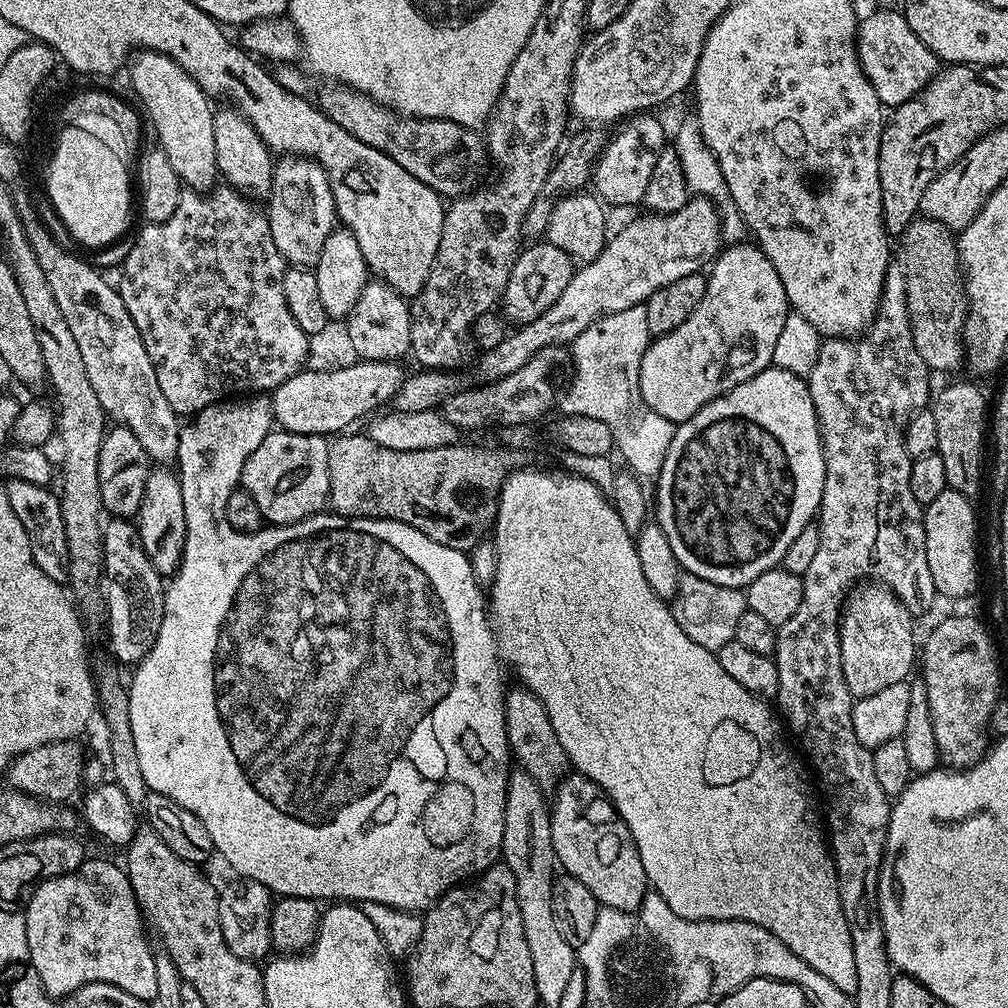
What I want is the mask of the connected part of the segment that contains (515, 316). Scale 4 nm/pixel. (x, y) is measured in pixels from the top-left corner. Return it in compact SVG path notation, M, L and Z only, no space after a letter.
M547 242L534 243L538 244L532 244L529 248L527 245L516 257L514 266L510 270L510 278L504 287L502 316L505 321L513 320L513 325L516 326L534 322L536 318L546 314L546 310L550 310L550 306L558 302L558 294L566 290L566 282L570 282L574 271L574 261L566 254L566 250L558 250L558 246Z

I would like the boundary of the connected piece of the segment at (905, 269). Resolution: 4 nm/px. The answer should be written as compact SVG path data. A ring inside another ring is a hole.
M927 218L911 220L898 238L898 267L906 278L906 310L910 316L910 334L922 362L933 373L956 368L966 356L962 343L968 299L964 297L962 269L956 250L956 236Z

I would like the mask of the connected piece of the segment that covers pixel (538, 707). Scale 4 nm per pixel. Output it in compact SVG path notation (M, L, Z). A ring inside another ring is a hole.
M523 686L509 687L504 693L504 725L506 726L506 734L508 735L508 747L511 755L514 757L521 769L530 774L530 778L534 778L534 782L539 786L541 792L545 794L555 793L556 788L560 785L560 781L569 775L568 756L570 760L570 752L564 749L565 741L562 739L561 733L554 726L554 722L550 722L550 714L546 714L546 706L542 706L542 702Z

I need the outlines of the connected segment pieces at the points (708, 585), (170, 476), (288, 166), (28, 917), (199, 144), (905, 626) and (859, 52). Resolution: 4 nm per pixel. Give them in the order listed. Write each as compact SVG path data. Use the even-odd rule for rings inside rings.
M684 572L670 607L677 629L683 632L685 640L698 642L700 648L706 648L714 654L726 646L726 642L736 639L738 618L748 611L748 597L739 588L718 586L714 582L706 582L706 578Z
M156 466L149 471L146 494L138 513L138 527L146 558L154 562L154 570L165 578L175 576L186 546L186 506L182 506L179 475L171 467Z
M280 158L272 169L272 189L266 197L266 215L270 222L270 238L278 246L278 254L293 268L315 269L322 246L337 223L330 178L323 163L307 158Z
M92 858L85 859L84 864L70 874L62 874L58 878L50 878L46 882L42 882L34 889L28 898L28 903L22 912L24 921L26 922L26 942L28 943L28 960L30 961L31 971L38 974L38 978L42 982L42 986L47 990L49 996L53 998L63 998L69 996L72 992L78 991L82 986L93 984L94 982L106 982L118 986L122 990L126 990L126 994L134 994L134 998L139 1000L155 1001L158 994L158 970L154 970L154 958L156 952L154 948L148 945L148 936L144 933L146 929L146 920L142 915L140 903L136 900L134 890L130 886L130 878L127 871L123 867L120 868L110 861L104 860L99 864Z
M140 50L131 57L132 88L140 99L139 107L148 111L152 119L152 128L156 131L158 147L170 158L170 166L174 166L174 174L178 174L184 188L192 188L195 192L205 194L218 184L216 159L214 158L214 122L213 105L206 95L166 54Z
M876 582L863 585L860 593L857 591L845 603L840 621L840 653L842 654L842 674L846 678L846 686L854 698L874 695L880 690L895 683L907 681L913 675L912 667L918 664L918 640L912 633L914 617L902 606L897 596L892 595L887 587Z
M903 11L872 12L859 21L856 30L856 57L860 59L860 69L866 74L874 94L878 94L881 104L889 109L914 98L936 77L941 61L910 30Z

